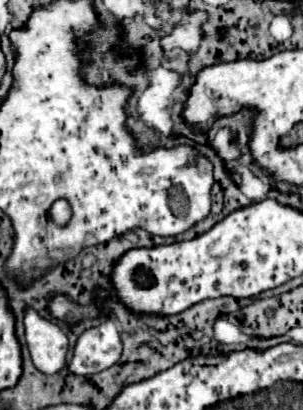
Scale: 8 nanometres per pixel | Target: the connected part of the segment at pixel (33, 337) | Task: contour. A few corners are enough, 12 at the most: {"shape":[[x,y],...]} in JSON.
{"shape":[[25,308],[25,340],[37,370],[65,368],[67,336]]}

